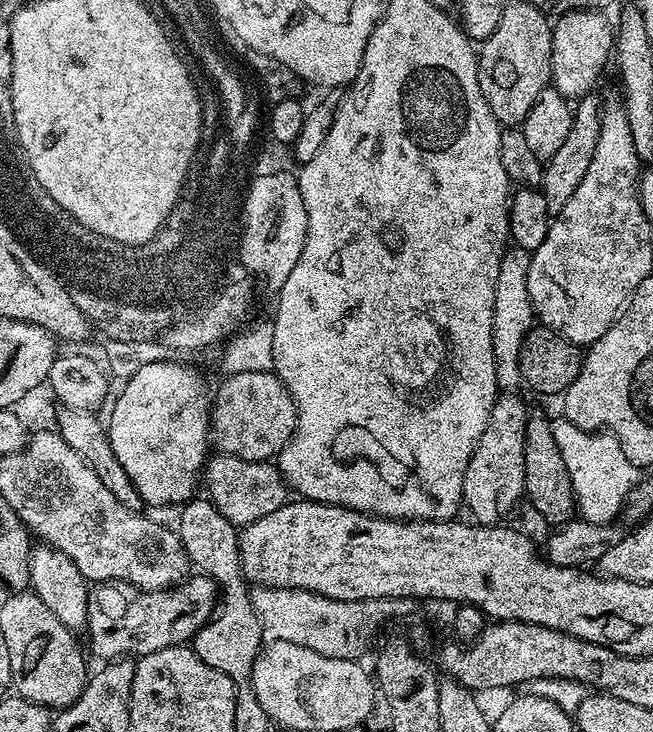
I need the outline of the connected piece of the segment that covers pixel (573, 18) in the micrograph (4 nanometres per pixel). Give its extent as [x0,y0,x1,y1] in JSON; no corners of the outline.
[551,8,614,101]

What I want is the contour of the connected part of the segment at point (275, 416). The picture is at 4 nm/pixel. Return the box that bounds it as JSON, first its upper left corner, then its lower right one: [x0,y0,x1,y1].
[210,370,296,461]

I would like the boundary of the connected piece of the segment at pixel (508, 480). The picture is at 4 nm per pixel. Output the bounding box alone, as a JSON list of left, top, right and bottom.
[463,395,530,525]

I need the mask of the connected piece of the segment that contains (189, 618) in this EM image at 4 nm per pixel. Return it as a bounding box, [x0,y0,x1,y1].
[86,574,218,662]

